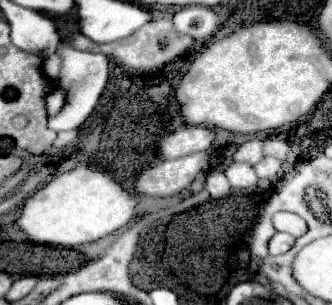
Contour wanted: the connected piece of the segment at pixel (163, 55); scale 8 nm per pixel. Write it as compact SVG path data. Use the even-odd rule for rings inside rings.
M160 18L160 20L150 20L144 28L136 30L132 36L128 36L128 38L124 38L124 40L118 40L118 42L112 42L112 44L104 44L104 46L92 44L92 42L84 36L82 50L102 52L102 54L106 54L106 56L118 58L120 62L124 62L124 64L130 66L130 68L136 68L136 70L142 70L142 72L150 72L150 70L162 68L164 64L168 64L170 60L174 60L176 56L180 56L182 52L186 52L186 50L192 46L192 42L194 42L192 36L186 36L186 34L178 34L178 32L176 32L172 20Z

